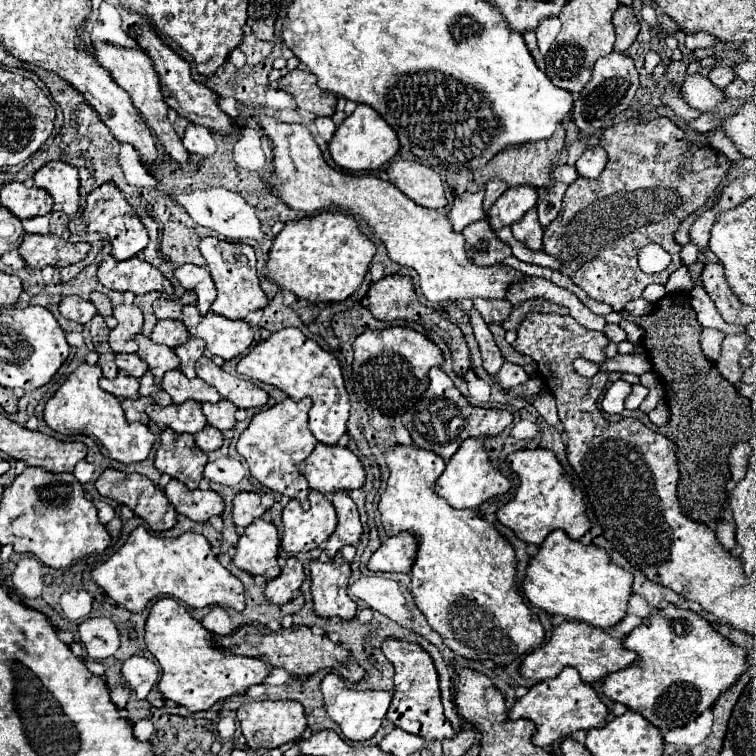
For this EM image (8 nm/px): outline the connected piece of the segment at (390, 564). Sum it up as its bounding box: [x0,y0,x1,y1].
[368,532,416,572]

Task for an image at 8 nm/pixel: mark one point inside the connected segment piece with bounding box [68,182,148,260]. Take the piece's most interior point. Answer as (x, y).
(107, 211)

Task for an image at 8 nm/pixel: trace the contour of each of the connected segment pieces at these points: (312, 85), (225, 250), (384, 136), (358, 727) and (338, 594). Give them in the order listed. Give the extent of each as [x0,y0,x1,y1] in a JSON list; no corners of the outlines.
[[278,70,336,116],[200,238,268,320],[330,104,400,172],[320,674,392,740],[308,552,356,618]]

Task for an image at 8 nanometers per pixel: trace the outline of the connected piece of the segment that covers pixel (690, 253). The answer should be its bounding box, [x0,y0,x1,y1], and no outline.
[682,242,700,266]

